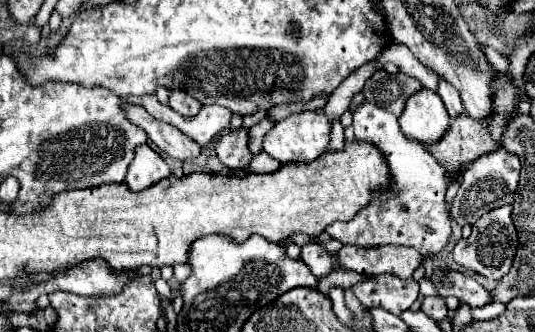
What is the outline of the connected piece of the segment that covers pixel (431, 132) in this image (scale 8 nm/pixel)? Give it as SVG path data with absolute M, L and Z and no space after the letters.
M427 88L419 90L419 94L413 94L413 98L405 102L405 110L399 116L403 134L425 144L437 142L449 128L449 120L451 118L441 98Z

